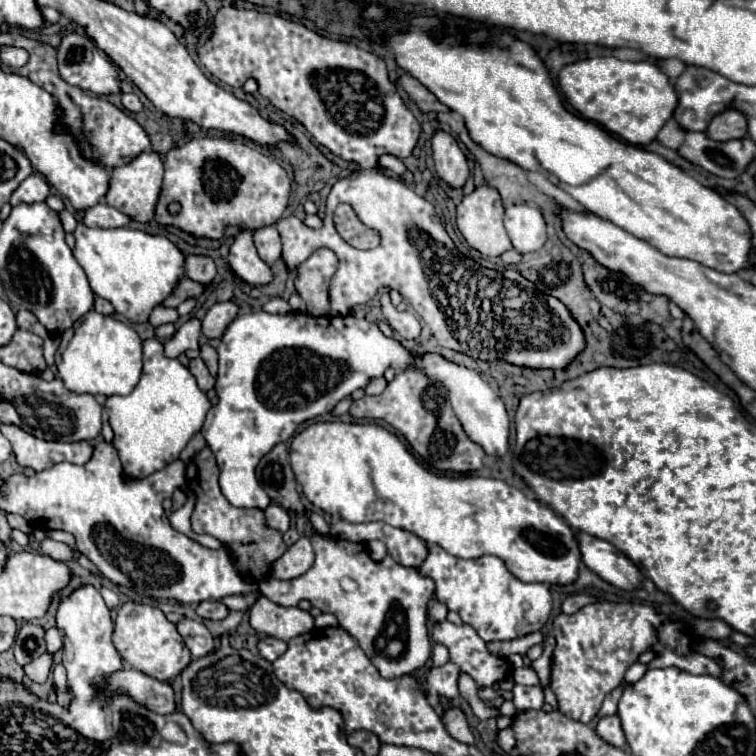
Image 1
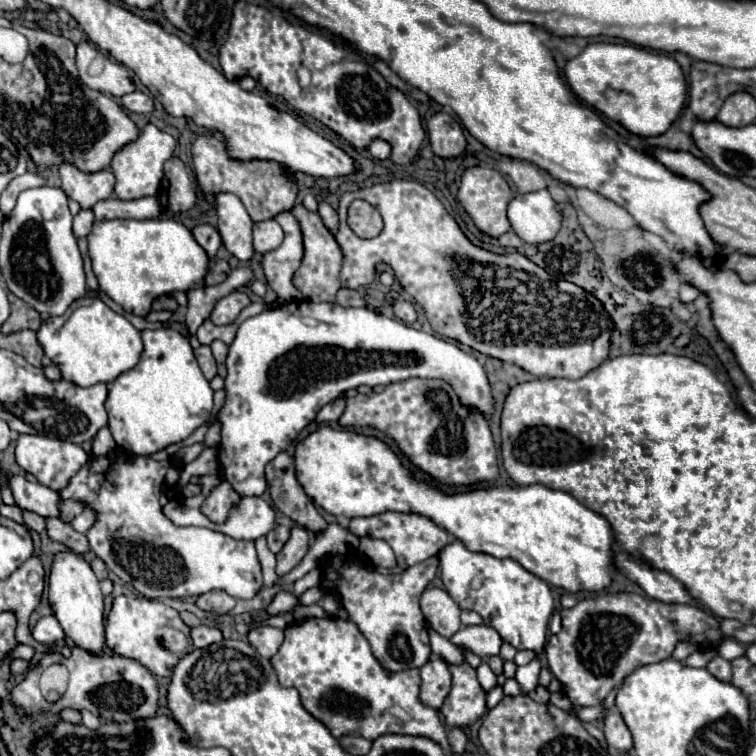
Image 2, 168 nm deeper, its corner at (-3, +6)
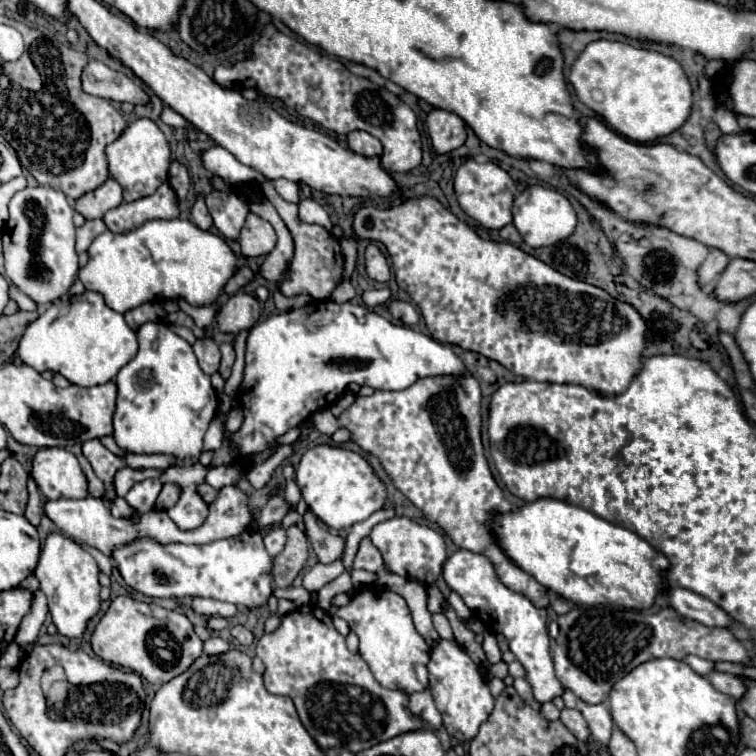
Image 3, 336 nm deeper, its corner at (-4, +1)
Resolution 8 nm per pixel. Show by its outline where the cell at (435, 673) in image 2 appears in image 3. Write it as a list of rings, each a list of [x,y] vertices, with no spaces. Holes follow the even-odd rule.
[[[429,689],[409,695],[409,709],[413,715],[421,717],[427,723],[427,727],[431,727],[431,729],[441,727],[441,713],[437,711],[437,707],[433,703],[433,695]]]

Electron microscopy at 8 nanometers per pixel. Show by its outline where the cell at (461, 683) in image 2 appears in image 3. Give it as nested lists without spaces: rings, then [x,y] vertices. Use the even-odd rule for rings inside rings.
[[[441,639],[431,649],[431,659],[427,669],[431,673],[429,687],[433,693],[435,705],[443,715],[443,725],[447,733],[457,737],[459,741],[471,741],[477,735],[481,723],[493,711],[493,697],[489,693],[483,673],[457,641],[447,641],[447,639]]]

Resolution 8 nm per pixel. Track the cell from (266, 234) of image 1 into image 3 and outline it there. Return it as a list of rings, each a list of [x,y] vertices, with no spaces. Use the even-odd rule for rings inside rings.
[[[255,213],[247,215],[247,221],[239,233],[239,245],[241,245],[241,253],[245,257],[257,257],[257,255],[267,255],[273,251],[277,243],[277,235],[275,229],[261,219]]]

